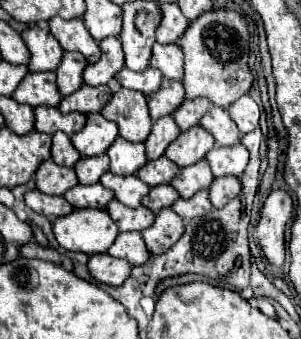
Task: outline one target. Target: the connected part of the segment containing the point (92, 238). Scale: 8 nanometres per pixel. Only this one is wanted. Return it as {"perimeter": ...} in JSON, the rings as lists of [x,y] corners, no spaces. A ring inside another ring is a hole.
{"perimeter":[[[74,208],[72,214],[60,216],[52,222],[52,232],[62,248],[84,252],[88,256],[108,252],[118,236],[116,224],[108,212],[96,208]]]}

